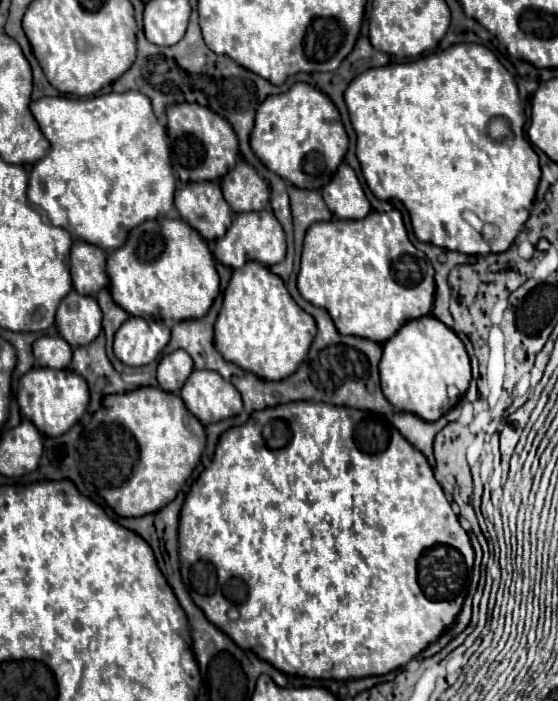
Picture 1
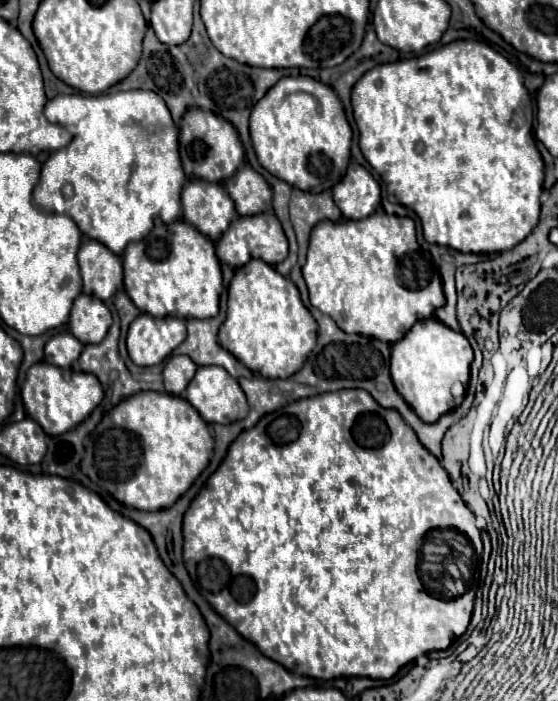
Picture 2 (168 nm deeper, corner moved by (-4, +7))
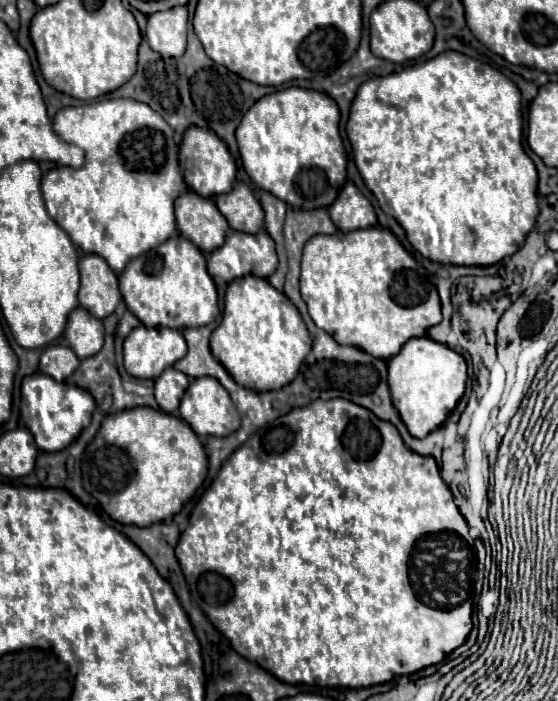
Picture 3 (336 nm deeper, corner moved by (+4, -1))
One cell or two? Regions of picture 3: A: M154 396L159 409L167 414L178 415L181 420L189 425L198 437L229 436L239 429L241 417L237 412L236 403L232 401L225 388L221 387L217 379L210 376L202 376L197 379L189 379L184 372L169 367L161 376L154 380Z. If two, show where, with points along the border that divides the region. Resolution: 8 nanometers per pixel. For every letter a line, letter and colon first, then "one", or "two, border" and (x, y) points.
A: two, border (191, 380), (181, 397), (177, 413)

